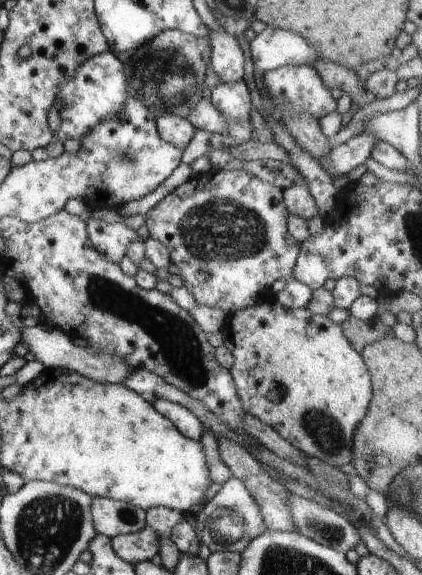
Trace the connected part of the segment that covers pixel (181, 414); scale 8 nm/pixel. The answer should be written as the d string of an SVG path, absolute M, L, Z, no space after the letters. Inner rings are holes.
M156 399L151 402L151 405L169 421L174 423L174 426L182 432L185 437L199 440L203 432L203 422L193 413L188 410L185 406L178 403L170 402L168 399Z

